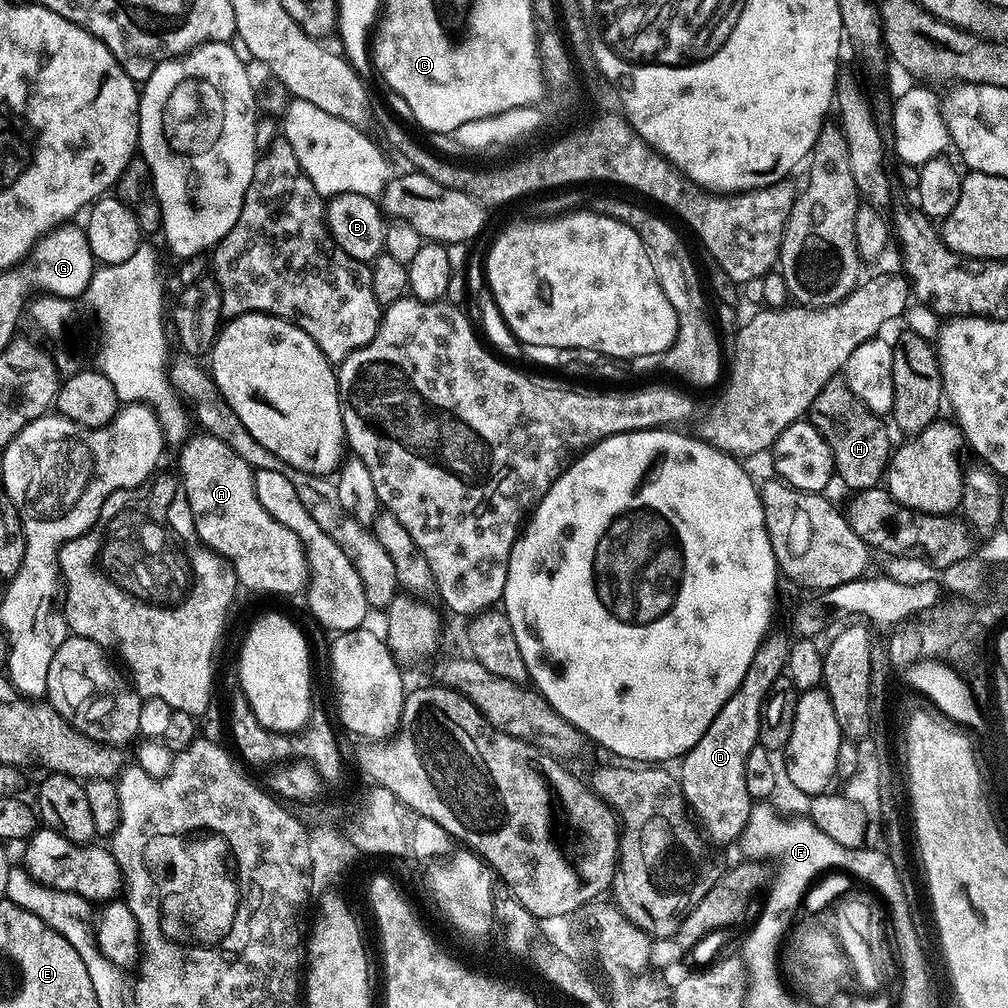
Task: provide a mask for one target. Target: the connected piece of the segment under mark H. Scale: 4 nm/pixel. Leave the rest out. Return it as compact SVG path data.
M837 374L833 380L826 382L818 398L814 398L808 407L806 419L818 429L822 438L826 438L836 463L835 475L846 487L851 490L874 488L885 479L894 451L894 443L888 437L889 425L881 417L875 416L858 398L854 398L843 375Z

